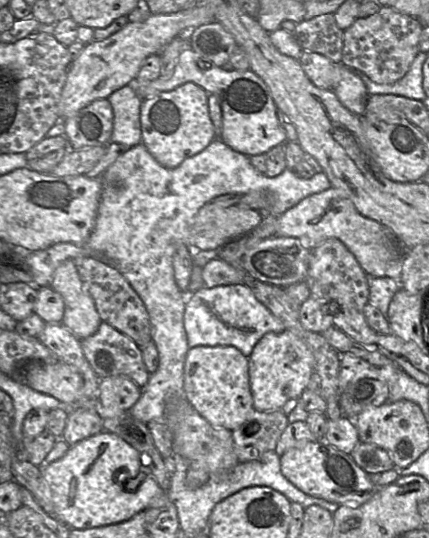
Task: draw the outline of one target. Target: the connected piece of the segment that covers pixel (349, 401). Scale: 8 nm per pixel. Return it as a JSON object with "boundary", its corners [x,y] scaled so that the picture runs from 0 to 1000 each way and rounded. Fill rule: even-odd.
{"boundary":[[[844,703],[818,712],[790,732],[797,771],[825,779],[858,755],[886,755],[904,745],[907,723],[900,710]]]}

